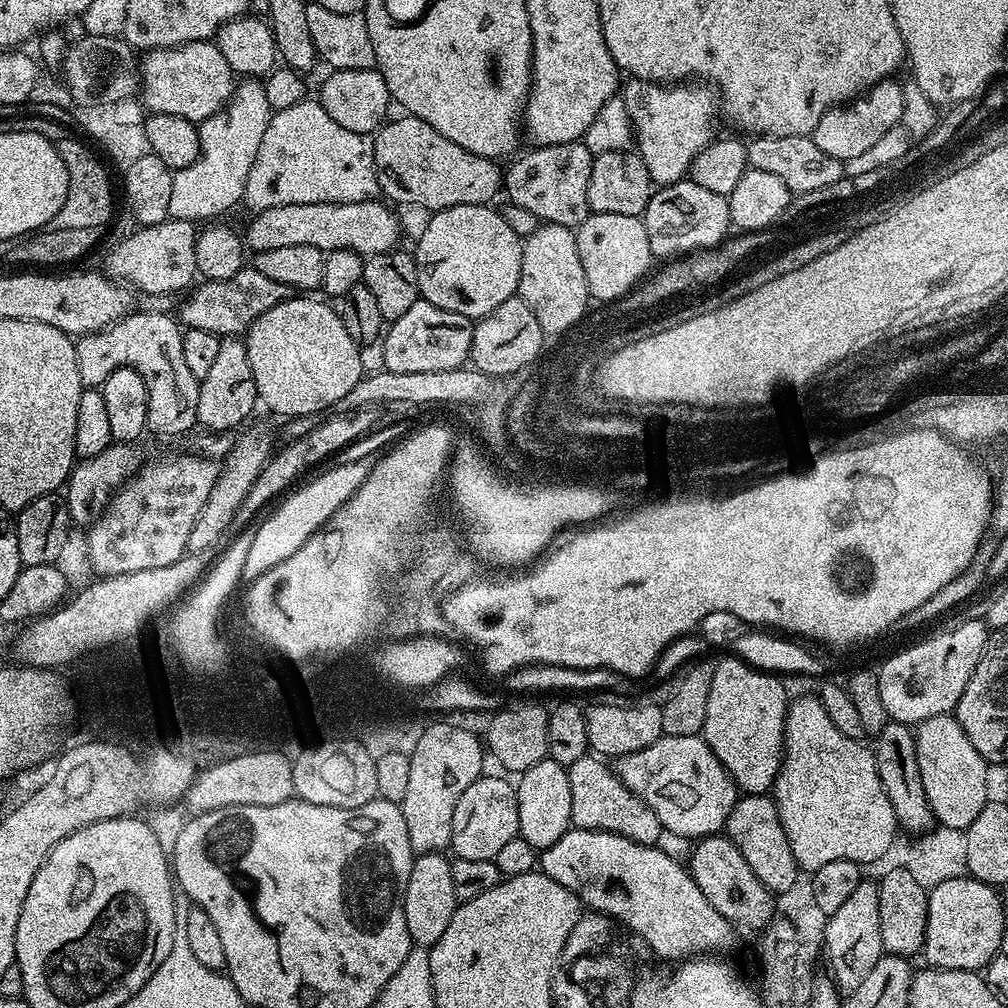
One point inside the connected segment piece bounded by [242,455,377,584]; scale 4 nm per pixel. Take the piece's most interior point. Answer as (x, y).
(303, 512)

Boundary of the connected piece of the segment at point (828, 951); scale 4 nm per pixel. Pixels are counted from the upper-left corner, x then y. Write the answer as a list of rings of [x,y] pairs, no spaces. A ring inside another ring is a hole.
[[[868,878],[861,879],[858,890],[839,907],[838,912],[827,917],[823,955],[828,955],[830,975],[841,993],[850,994],[862,986],[862,978],[874,970],[874,966],[885,955],[882,946],[882,926],[878,926],[878,887]]]

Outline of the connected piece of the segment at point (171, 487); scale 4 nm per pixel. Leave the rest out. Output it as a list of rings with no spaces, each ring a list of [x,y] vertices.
[[[188,452],[182,453],[181,456],[164,456],[161,460],[150,461],[149,464],[147,461],[112,496],[103,513],[95,517],[87,529],[88,564],[96,571],[97,577],[117,576],[130,574],[134,570],[154,570],[158,566],[170,566],[186,554],[194,518],[198,518],[202,506],[206,506],[206,498],[210,498],[210,492],[214,490],[218,475],[217,461]]]

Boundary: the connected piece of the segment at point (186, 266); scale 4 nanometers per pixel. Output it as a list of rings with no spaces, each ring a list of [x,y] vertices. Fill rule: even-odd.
[[[169,218],[161,224],[140,226],[136,230],[133,236],[118,241],[109,250],[108,257],[104,260],[103,271],[117,282],[127,282],[137,293],[169,295],[191,289],[198,276],[196,270],[197,225],[191,220]]]

